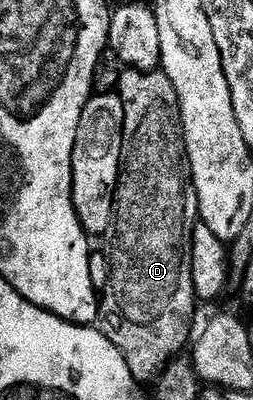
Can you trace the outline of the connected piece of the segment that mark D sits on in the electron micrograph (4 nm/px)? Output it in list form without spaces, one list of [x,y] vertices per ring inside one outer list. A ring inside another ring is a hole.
[[[158,68],[155,70],[141,71],[137,69],[126,69],[125,75],[121,78],[121,87],[119,93],[123,100],[123,112],[125,113],[125,123],[123,124],[123,152],[121,156],[120,178],[117,184],[116,198],[113,204],[113,221],[109,226],[107,240],[109,240],[109,279],[105,282],[105,290],[103,286],[103,297],[99,302],[99,329],[102,334],[107,336],[107,340],[111,340],[111,344],[115,348],[119,348],[119,352],[123,352],[127,368],[131,368],[131,376],[138,384],[152,383],[154,379],[160,375],[161,371],[169,365],[170,361],[182,353],[181,347],[175,341],[175,333],[177,327],[175,308],[179,306],[180,300],[184,294],[192,291],[192,238],[193,229],[199,223],[199,215],[197,213],[197,193],[191,181],[189,173],[189,163],[185,152],[185,135],[181,128],[181,105],[179,104],[179,96],[175,92],[175,84],[171,84],[171,80],[165,75],[165,71]]]

